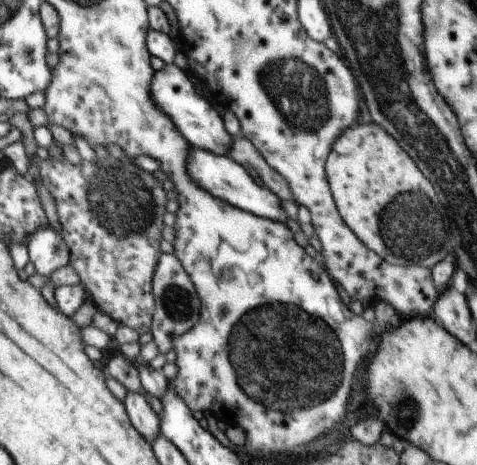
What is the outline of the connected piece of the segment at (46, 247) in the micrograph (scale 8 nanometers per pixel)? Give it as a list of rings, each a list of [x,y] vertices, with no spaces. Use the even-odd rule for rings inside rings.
[[[51,227],[40,228],[29,235],[25,245],[35,272],[48,278],[71,262],[72,254],[68,242],[61,232]]]

